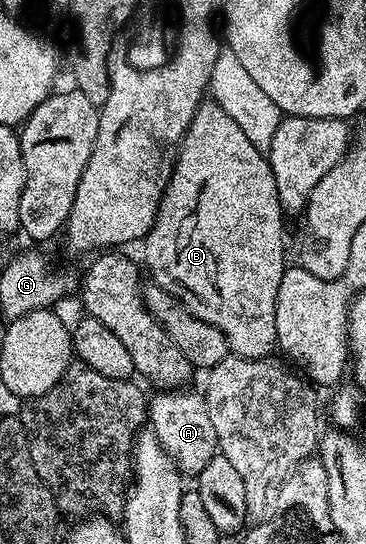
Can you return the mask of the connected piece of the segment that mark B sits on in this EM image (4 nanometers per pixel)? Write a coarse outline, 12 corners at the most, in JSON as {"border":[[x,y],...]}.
{"border":[[216,101],[186,128],[151,281],[235,357],[278,346],[284,217]]}

